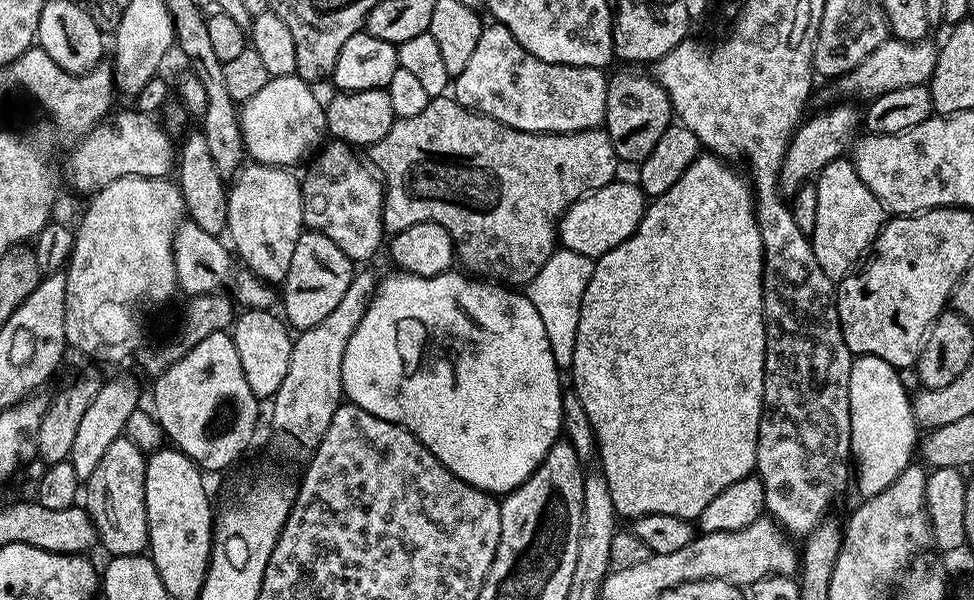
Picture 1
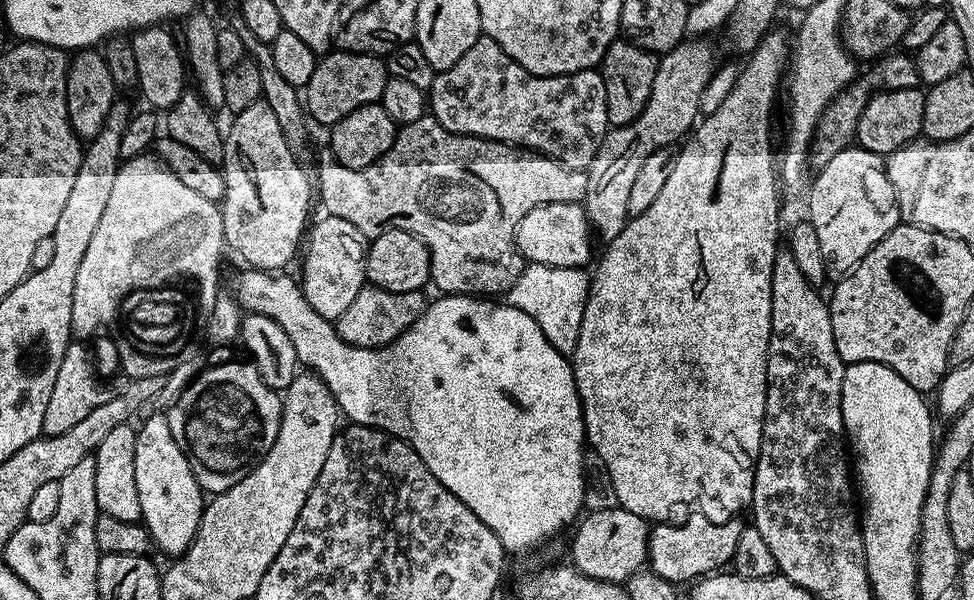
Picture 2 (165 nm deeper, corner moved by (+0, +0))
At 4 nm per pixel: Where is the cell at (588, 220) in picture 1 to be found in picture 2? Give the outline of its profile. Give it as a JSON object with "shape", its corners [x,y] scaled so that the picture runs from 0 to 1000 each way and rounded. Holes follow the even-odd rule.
{"shape":[[[569,337],[548,343],[548,350],[544,350],[544,357],[540,357],[540,363],[536,363],[530,378],[530,415],[543,440],[600,447],[608,427],[608,400],[608,377],[595,337]]]}

